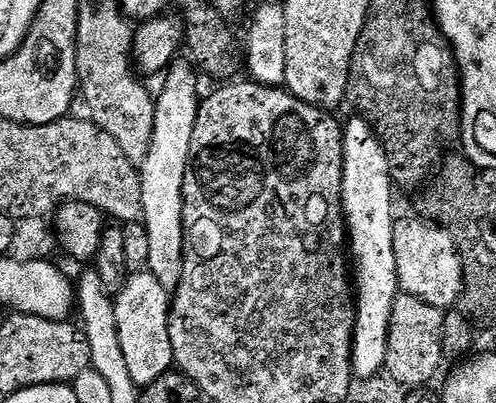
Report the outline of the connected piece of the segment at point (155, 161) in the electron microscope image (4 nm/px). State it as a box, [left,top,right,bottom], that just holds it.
[139,59,201,291]

